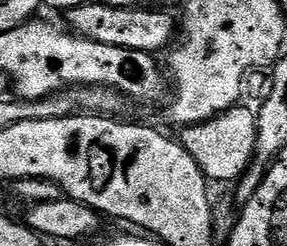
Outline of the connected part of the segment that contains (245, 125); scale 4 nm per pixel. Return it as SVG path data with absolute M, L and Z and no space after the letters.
M234 107L220 117L213 117L198 125L190 125L180 134L182 147L192 155L195 163L205 173L210 182L236 182L241 174L253 164L253 155L257 151L257 115L251 108Z

